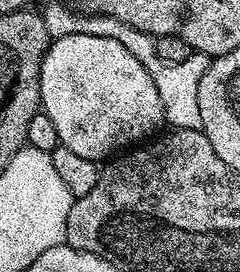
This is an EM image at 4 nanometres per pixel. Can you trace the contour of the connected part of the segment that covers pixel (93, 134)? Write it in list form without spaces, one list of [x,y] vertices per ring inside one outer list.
[[[71,34],[55,39],[40,65],[40,105],[58,132],[60,145],[94,163],[99,163],[100,158],[111,159],[117,152],[155,135],[165,125],[162,96],[158,96],[158,88],[154,88],[150,72],[146,72],[138,56],[126,52],[126,48],[110,36]]]

